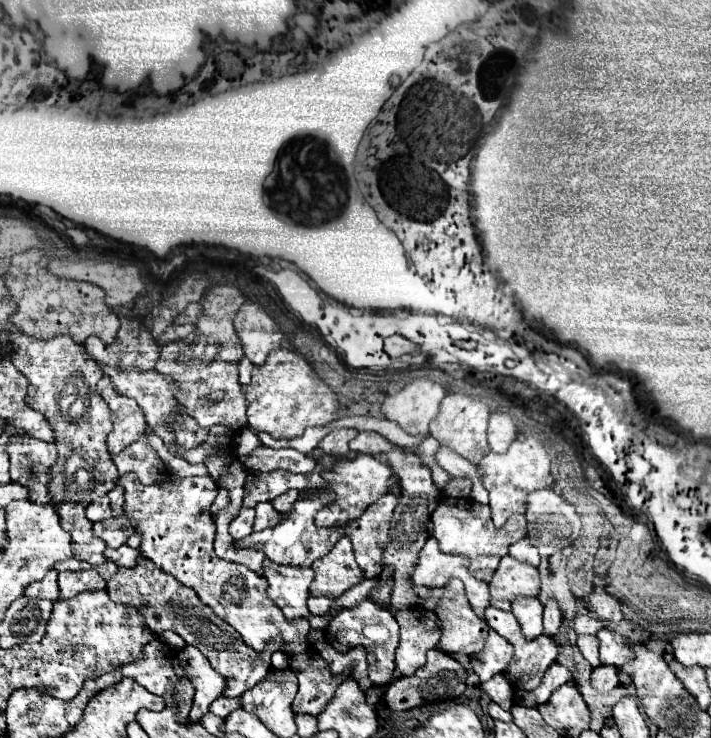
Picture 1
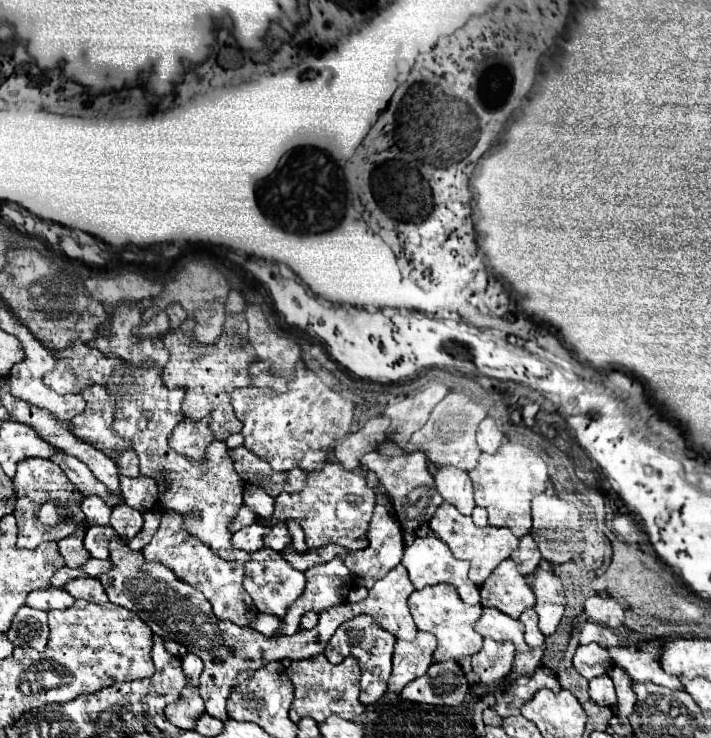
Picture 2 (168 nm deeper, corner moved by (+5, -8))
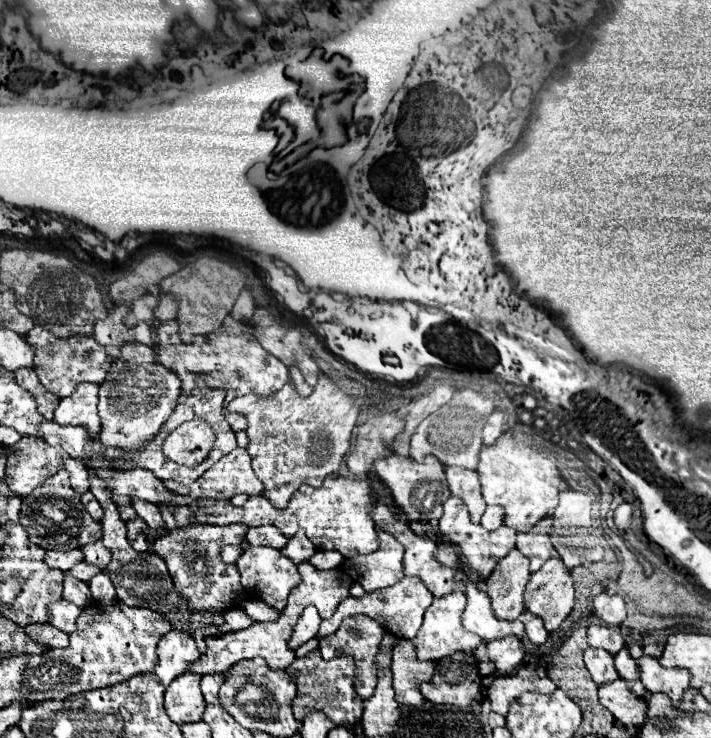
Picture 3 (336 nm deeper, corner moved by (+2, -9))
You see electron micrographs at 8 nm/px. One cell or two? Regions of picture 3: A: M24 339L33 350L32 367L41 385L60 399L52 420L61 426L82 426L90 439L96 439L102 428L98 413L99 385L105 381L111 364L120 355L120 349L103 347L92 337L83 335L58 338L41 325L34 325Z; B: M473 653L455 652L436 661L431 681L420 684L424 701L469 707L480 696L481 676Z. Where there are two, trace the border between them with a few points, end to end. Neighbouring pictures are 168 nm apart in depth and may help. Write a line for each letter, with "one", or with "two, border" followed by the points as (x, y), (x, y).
A: two, border (98, 385), (93, 382), (80, 383), (68, 396), (60, 399)
B: one

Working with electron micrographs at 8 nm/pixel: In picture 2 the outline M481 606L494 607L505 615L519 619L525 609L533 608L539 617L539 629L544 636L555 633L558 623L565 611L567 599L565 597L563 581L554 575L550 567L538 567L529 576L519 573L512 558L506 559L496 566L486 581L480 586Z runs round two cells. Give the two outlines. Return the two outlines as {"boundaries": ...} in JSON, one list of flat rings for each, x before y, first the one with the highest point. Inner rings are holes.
{"boundaries":[[[512,558,506,559,496,566,486,581,480,586,481,606,494,607,505,615,519,619,525,609,534,608,535,595,528,586,527,576,519,573,516,563]],[[538,567,527,576,527,582,535,595,533,609,539,617,540,632,544,636,551,636,559,627,558,623,562,619,567,604,563,581,554,575,550,567]]]}

